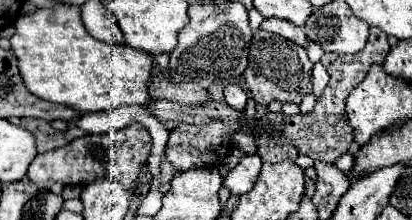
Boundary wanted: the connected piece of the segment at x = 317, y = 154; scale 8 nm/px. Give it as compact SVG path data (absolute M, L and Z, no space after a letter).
M370 28L368 42L364 50L360 50L358 54L348 54L348 56L324 54L322 64L330 74L330 82L310 114L298 114L298 116L286 118L282 126L282 142L296 146L300 154L310 156L312 160L320 160L328 164L334 164L344 152L348 152L350 144L354 142L354 134L346 122L346 98L366 78L372 64L384 64L388 50L390 50L390 44L386 42L386 34L380 28Z

